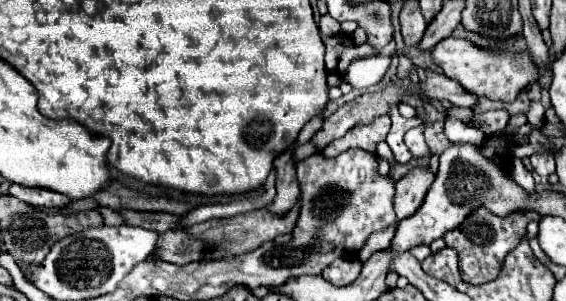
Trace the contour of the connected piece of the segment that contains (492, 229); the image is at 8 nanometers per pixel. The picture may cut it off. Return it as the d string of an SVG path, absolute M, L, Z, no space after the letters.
M476 208L456 230L446 232L444 242L458 252L462 278L470 284L486 284L498 278L504 258L520 244L526 234L528 222L538 218L540 216L536 212L514 212L508 218L498 218L486 208Z

